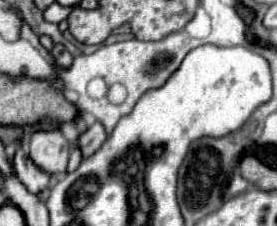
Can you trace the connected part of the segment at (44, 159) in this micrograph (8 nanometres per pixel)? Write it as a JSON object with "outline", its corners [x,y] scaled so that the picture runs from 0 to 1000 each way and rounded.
{"outline":[[[134,575],[126,593],[112,593],[105,690],[170,770],[235,761],[249,673],[256,673],[256,637],[220,593],[220,575]]]}

